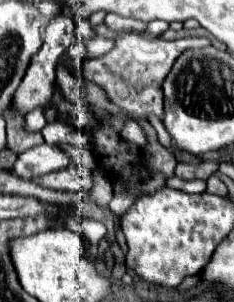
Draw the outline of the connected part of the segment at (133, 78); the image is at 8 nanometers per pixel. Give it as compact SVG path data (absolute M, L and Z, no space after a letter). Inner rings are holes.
M126 32L116 38L114 48L96 60L88 60L82 70L84 76L104 88L110 100L126 112L134 112L138 116L146 114L164 114L164 96L162 96L162 82L174 66L174 60L190 48L206 48L210 46L208 38L180 38L180 40L148 40L144 34Z

